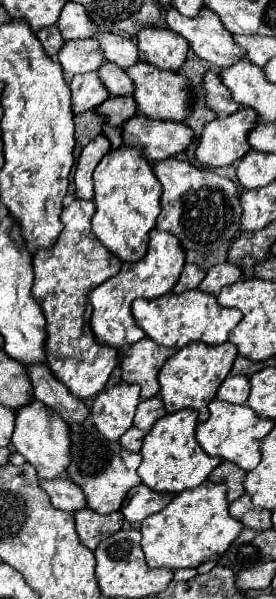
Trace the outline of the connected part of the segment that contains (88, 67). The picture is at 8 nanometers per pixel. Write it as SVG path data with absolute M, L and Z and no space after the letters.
M86 38L86 40L68 40L58 52L58 60L64 66L64 72L84 74L96 72L102 66L104 56L100 52L98 42L94 38Z

